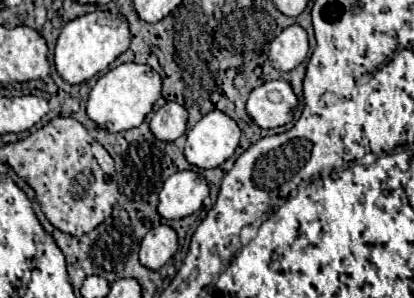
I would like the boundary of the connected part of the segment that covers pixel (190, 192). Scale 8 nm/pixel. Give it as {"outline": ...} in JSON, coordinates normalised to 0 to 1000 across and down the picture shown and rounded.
{"outline":[[[440,570],[415,584],[386,644],[382,711],[406,738],[430,738],[469,718],[493,664],[507,651],[502,611],[469,570]]]}

